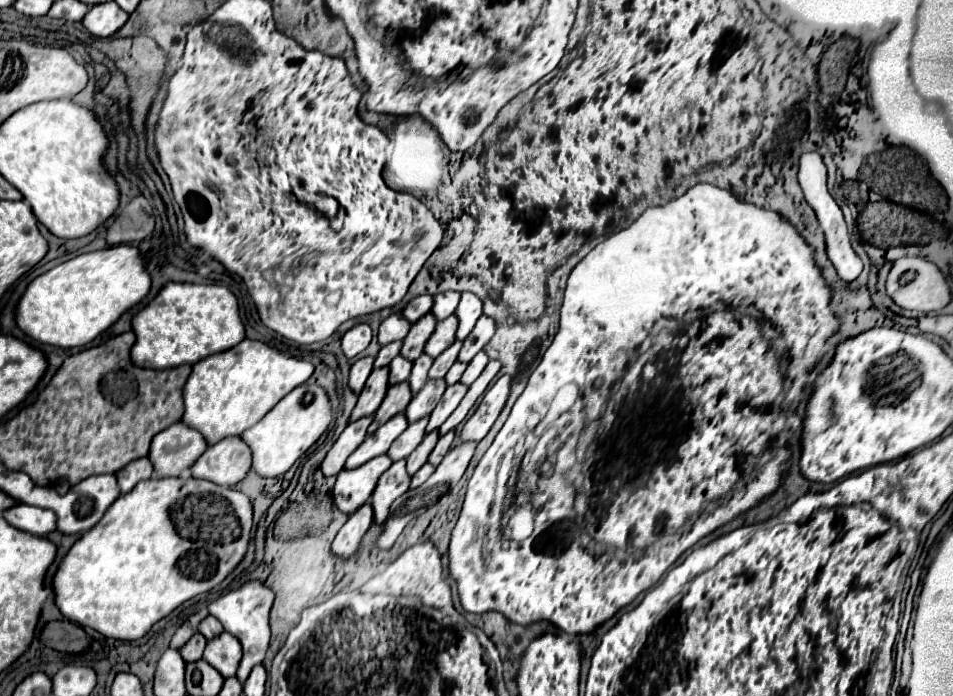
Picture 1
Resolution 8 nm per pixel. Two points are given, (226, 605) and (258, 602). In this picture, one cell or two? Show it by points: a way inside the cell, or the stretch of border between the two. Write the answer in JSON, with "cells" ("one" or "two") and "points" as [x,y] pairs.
{"cells":"one","points":[[244,612],[256,601]]}

